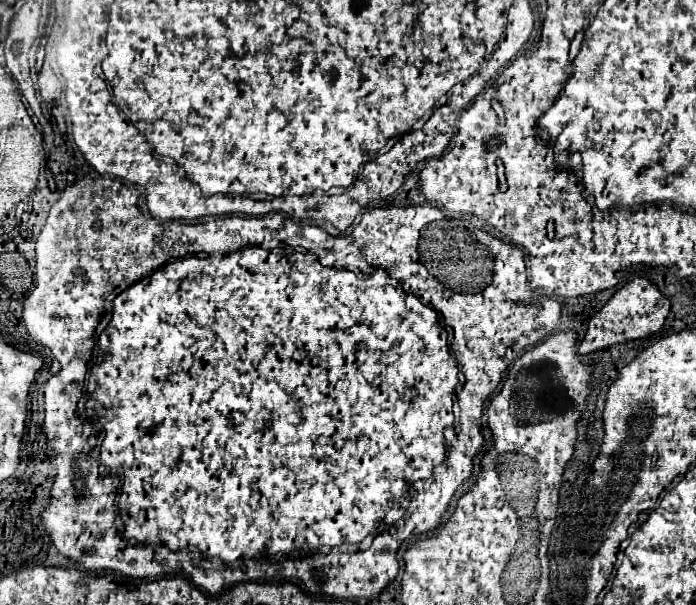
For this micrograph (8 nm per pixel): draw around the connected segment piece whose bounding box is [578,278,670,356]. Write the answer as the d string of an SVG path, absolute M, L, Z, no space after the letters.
M636 278L628 284L624 284L610 300L608 304L590 320L588 332L578 344L578 354L590 354L602 348L610 348L614 344L624 344L630 340L646 338L654 332L658 332L670 312L670 302L658 292L658 288L646 280L646 278Z

